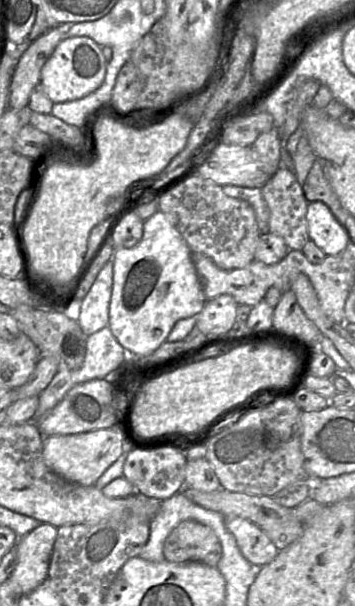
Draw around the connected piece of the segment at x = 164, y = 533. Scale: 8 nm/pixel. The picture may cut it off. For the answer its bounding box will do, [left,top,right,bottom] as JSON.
[139,491,225,562]

